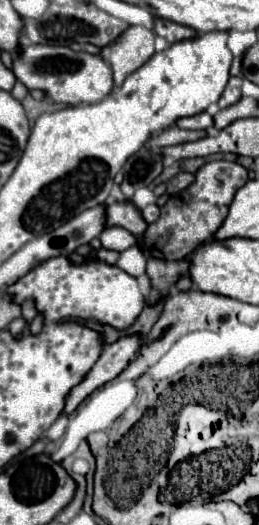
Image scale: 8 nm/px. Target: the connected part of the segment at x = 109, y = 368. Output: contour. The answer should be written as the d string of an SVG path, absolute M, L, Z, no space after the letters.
M129 334L129 336L119 338L113 344L107 344L101 358L95 362L91 372L85 376L85 380L69 392L63 414L71 414L93 390L117 378L129 366L131 358L141 346L143 346L143 340L139 334Z

